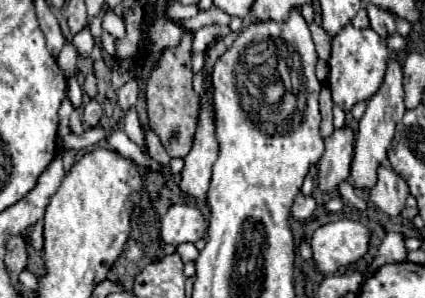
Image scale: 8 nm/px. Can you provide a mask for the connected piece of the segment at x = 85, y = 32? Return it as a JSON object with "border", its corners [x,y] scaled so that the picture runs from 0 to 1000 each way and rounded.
{"border":[[[205,84],[200,97],[191,97],[191,104],[172,124],[172,144],[176,144],[186,185],[195,185],[195,191],[214,185],[214,164],[219,164],[219,151],[224,151],[224,131],[219,131],[219,117],[214,117],[209,84]]]}

